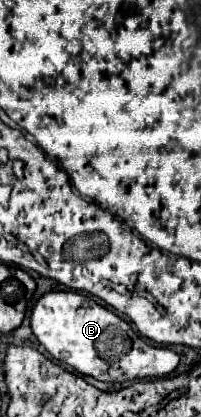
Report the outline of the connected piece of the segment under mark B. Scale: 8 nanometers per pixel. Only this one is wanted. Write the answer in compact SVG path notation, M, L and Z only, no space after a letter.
M77 291L45 293L33 307L31 329L37 341L53 355L53 359L97 381L123 383L145 377L167 377L179 365L177 353L167 347L147 343L125 319L97 305L89 295Z

